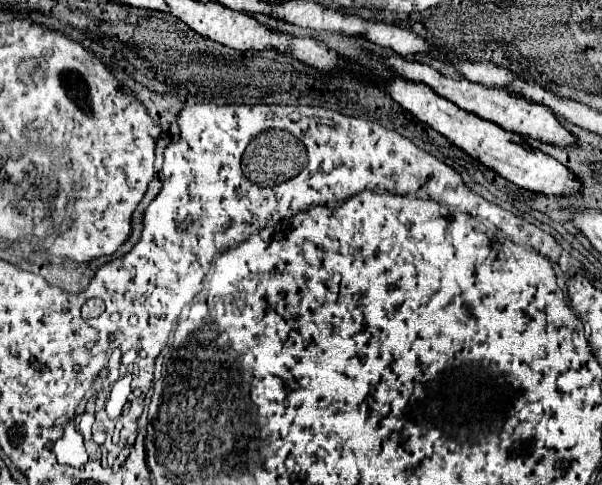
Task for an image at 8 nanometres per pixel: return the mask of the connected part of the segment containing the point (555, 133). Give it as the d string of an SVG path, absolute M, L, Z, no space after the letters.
M391 53L385 63L399 75L399 77L409 77L415 81L425 81L429 87L433 87L433 91L441 93L441 97L453 101L457 107L479 115L485 121L493 121L499 127L519 133L521 137L533 137L539 139L543 143L553 143L559 147L569 147L573 145L577 139L563 129L561 121L557 121L557 117L553 117L553 113L549 113L549 109L539 107L539 105L527 105L527 101L521 101L521 97L509 97L509 93L501 93L501 89L481 89L481 85L469 85L469 81L455 81L455 79L447 79L441 73L437 73L433 67L429 65L421 65L415 61L405 61L403 57L397 57L395 53Z

